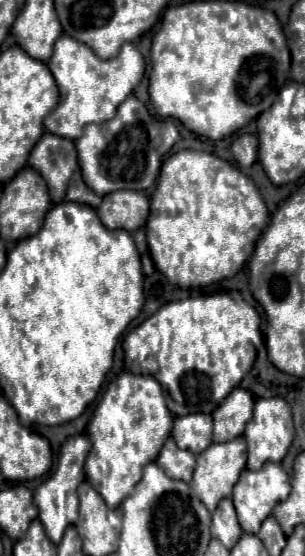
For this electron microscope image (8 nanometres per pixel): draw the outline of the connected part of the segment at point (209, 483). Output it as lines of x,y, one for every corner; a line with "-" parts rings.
238,436
224,444
210,444
196,456
192,488
204,506
212,512
222,498
232,494
240,472
246,468
244,438

